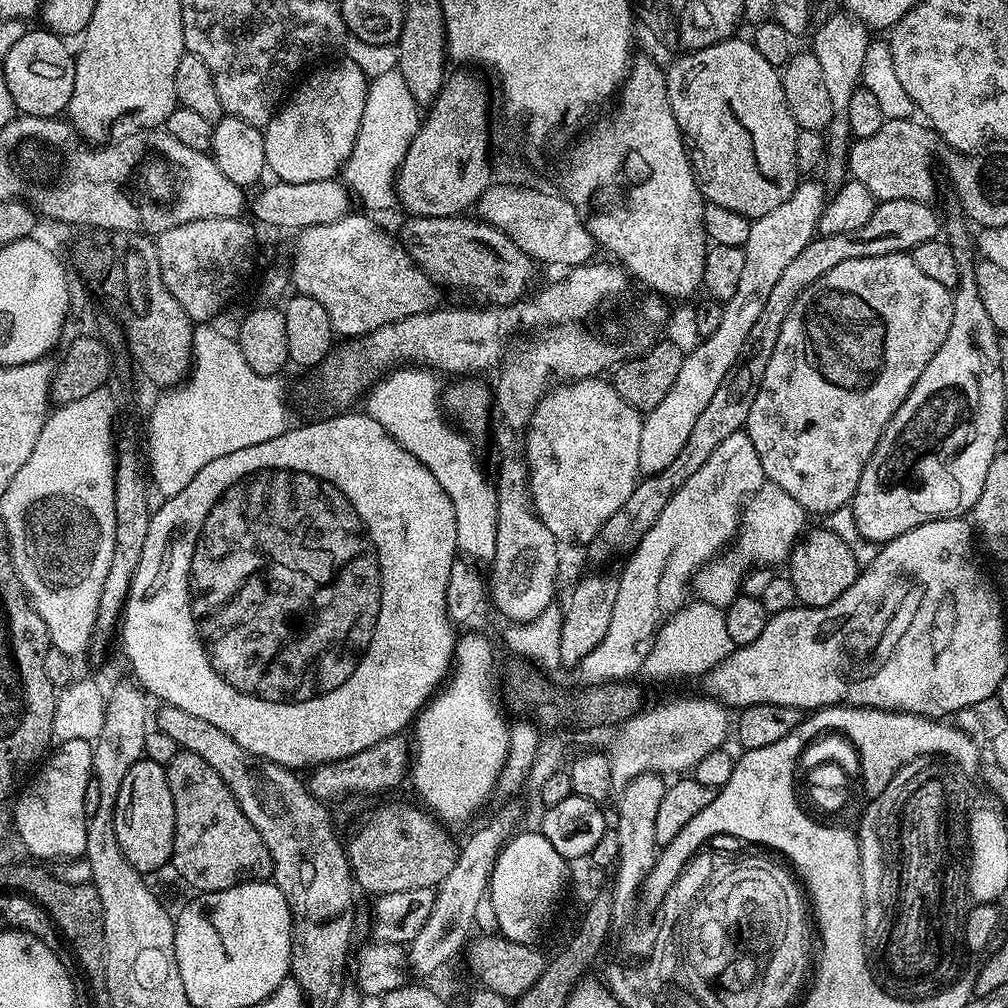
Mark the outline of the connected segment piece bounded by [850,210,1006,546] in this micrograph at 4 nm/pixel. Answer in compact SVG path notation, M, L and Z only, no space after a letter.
M953 210L948 217L943 217L942 236L952 251L958 270L952 292L950 330L946 330L942 346L934 358L930 358L926 370L922 370L918 382L914 382L910 394L906 394L902 406L898 406L886 430L882 430L862 470L862 478L858 478L858 490L850 501L858 534L875 546L883 546L906 534L906 530L914 530L914 526L919 524L967 513L976 504L985 482L986 470L998 451L996 439L1000 436L1006 409L1003 400L1005 380L997 360L1000 341L994 322L990 322L990 314L986 314L986 306L982 306L982 298L978 295L974 236L968 233L968 228L969 221L959 211Z

